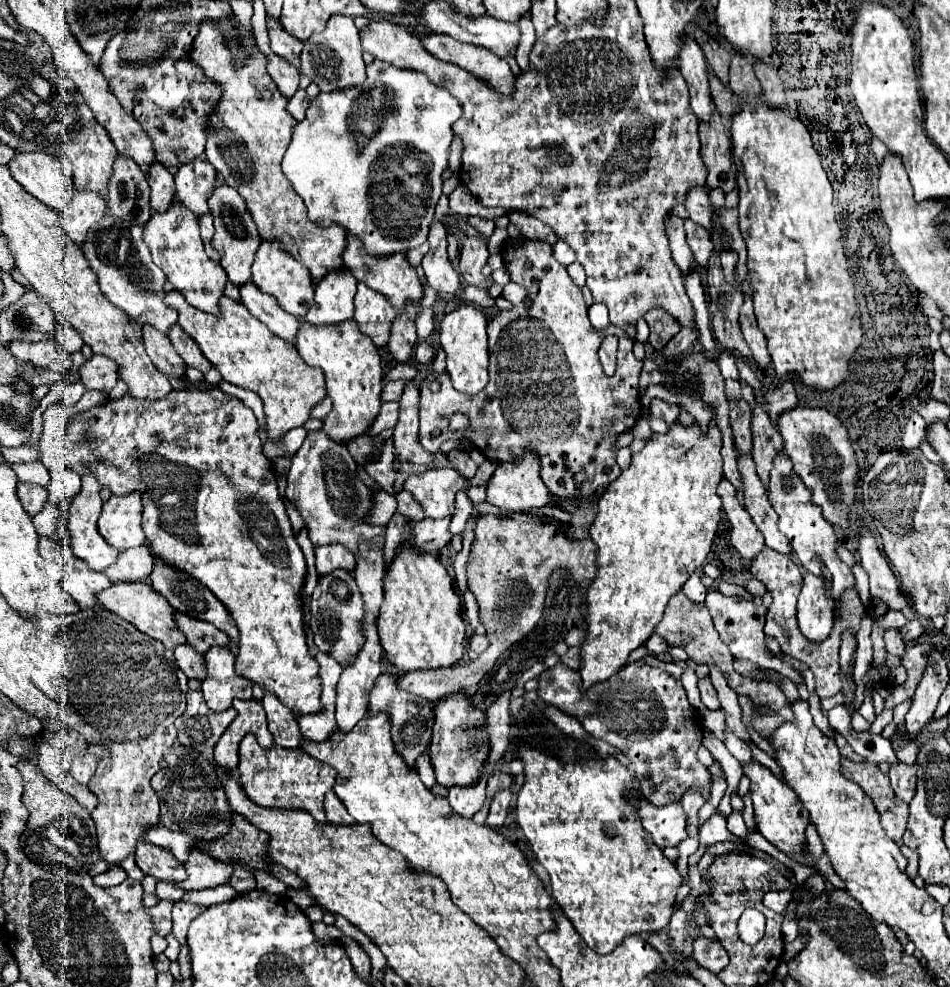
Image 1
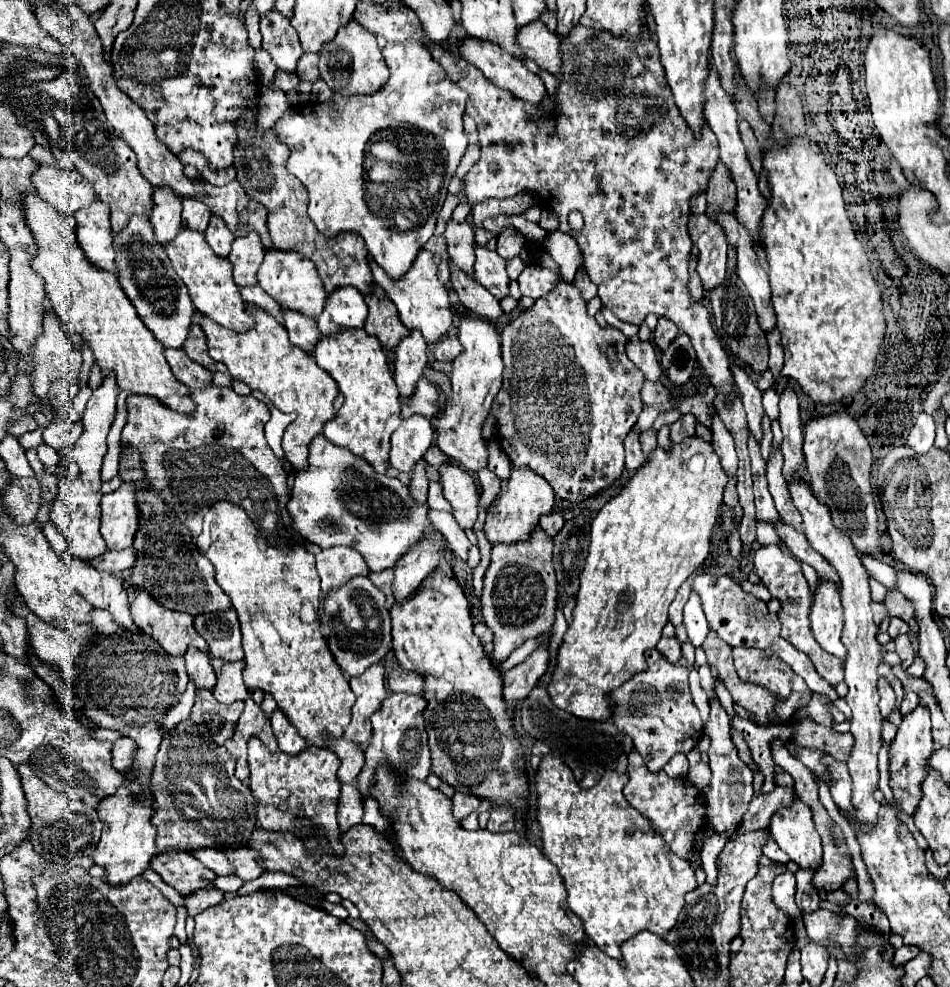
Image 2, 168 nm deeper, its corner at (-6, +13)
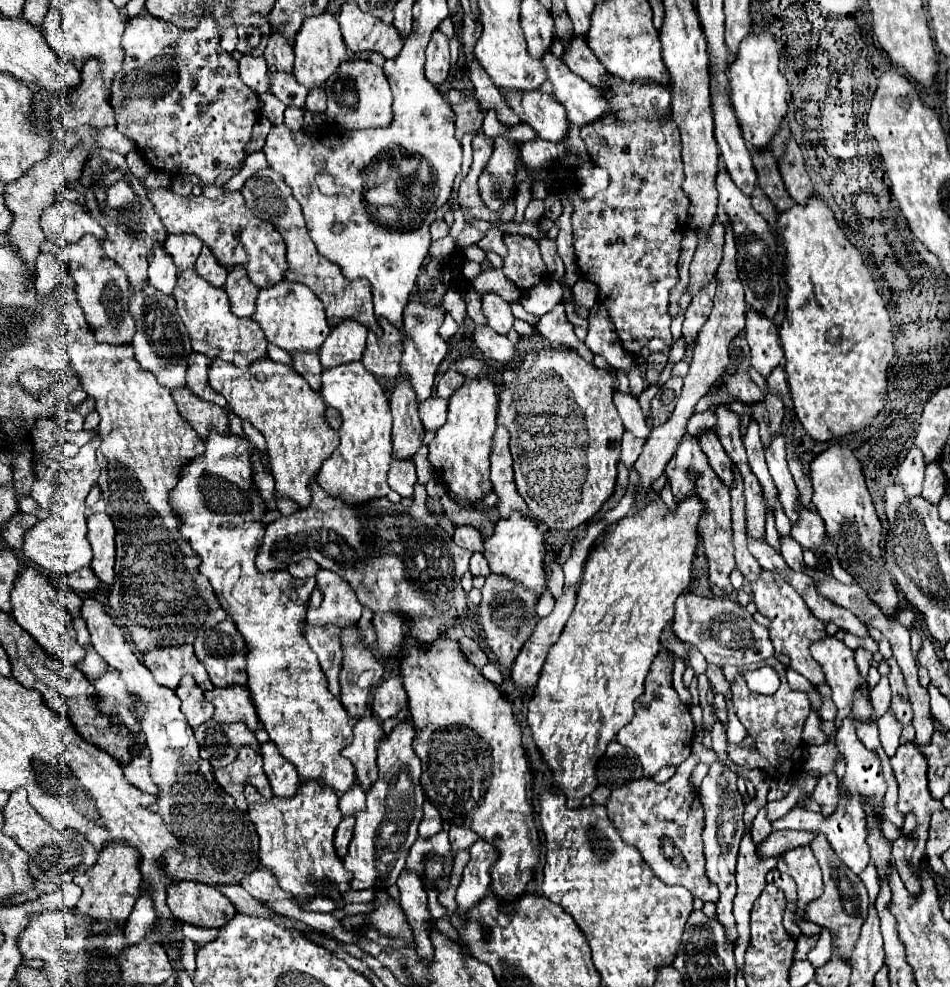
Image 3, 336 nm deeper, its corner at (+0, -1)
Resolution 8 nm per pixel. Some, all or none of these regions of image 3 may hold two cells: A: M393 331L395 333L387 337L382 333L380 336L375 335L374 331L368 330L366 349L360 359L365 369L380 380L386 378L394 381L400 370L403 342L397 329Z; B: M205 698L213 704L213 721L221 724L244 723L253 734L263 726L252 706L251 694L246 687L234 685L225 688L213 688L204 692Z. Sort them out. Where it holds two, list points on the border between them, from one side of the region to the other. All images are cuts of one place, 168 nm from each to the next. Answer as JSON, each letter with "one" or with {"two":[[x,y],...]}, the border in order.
{"A":"one","B":"one"}

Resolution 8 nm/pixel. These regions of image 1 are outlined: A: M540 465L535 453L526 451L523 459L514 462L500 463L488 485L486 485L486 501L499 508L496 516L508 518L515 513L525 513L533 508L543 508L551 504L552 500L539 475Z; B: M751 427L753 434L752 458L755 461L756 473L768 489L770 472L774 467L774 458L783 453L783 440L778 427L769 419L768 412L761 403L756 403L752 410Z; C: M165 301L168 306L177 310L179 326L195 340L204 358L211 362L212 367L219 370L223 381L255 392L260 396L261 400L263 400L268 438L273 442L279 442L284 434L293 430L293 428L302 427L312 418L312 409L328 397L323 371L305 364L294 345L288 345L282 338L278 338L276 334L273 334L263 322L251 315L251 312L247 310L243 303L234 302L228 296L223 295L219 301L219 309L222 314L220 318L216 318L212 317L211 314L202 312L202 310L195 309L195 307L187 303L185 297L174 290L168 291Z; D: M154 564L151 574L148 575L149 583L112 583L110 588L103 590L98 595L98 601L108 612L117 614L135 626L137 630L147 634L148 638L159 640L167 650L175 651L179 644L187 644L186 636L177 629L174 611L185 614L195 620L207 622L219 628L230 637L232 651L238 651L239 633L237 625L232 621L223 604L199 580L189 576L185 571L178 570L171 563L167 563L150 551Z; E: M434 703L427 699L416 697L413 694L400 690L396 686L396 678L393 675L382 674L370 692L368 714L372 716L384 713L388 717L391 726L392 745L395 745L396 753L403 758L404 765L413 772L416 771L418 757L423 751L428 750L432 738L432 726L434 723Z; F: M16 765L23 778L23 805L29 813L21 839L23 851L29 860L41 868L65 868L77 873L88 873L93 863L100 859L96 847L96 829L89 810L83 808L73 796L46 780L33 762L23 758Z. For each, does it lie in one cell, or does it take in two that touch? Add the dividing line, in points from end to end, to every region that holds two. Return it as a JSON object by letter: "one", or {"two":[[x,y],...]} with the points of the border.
{"A":"one","B":"one","C":"one","D":{"two":[[149,582],[150,586],[174,610]]},"E":"one","F":"one"}

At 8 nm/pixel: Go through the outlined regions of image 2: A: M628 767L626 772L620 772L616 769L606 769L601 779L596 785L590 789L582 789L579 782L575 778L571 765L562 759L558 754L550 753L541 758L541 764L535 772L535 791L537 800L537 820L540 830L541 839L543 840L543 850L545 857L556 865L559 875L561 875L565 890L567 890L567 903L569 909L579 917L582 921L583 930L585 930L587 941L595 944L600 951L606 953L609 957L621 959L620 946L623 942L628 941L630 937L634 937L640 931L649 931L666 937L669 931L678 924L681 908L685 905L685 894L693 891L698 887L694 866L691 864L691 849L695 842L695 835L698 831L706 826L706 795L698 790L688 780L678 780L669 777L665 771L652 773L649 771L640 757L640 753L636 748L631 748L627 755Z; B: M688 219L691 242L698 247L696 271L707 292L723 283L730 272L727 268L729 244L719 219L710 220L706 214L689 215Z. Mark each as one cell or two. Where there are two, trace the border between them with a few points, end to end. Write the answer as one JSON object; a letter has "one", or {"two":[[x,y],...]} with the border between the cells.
{"A":{"two":[[627,771],[627,781],[622,789],[625,799],[645,817],[673,852],[690,861]]},"B":"one"}

